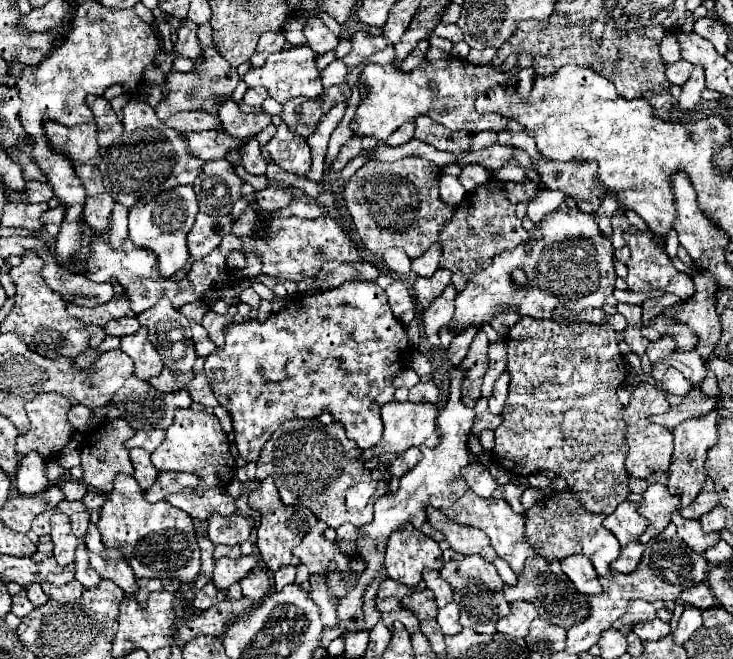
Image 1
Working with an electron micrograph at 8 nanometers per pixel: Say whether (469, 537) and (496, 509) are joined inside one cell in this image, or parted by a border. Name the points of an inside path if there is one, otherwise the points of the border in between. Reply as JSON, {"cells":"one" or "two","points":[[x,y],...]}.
{"cells":"two","points":[[444,511],[444,514],[450,520],[454,520],[456,524],[483,530],[491,540],[492,546],[497,552],[497,557]]}

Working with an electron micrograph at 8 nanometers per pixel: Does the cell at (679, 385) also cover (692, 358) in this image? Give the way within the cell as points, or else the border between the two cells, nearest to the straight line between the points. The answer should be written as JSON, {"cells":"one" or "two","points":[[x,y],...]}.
{"cells":"two","points":[[673,367],[677,368],[679,370],[679,373],[682,373],[689,381],[691,381],[693,386]]}

